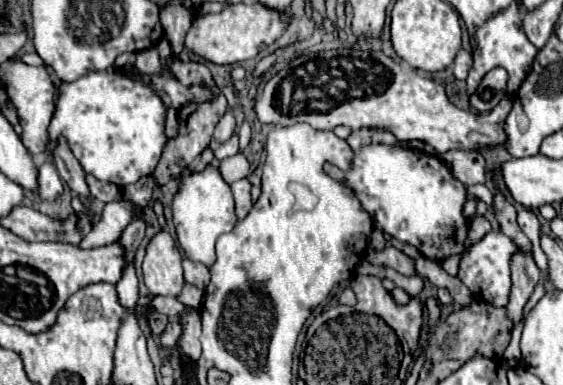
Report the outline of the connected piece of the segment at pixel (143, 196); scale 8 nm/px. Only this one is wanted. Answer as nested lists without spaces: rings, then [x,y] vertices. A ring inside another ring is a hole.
[[[144,176],[138,182],[134,182],[132,186],[124,186],[124,200],[132,202],[134,206],[140,208],[140,212],[144,212],[144,208],[150,204],[152,200],[152,192],[154,192],[154,178],[152,176]]]

